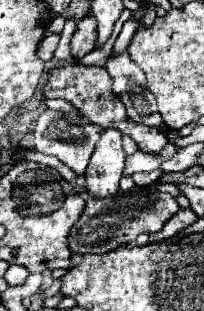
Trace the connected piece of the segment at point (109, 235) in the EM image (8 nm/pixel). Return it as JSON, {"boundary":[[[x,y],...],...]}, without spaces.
{"boundary":[[[151,187],[151,207],[143,207],[143,191],[119,191],[113,197],[107,199],[89,199],[85,203],[85,211],[81,213],[79,221],[69,233],[69,247],[73,253],[95,253],[103,255],[119,245],[131,243],[137,239],[139,233],[159,233],[163,225],[179,211],[179,203],[169,193],[159,193]]]}

